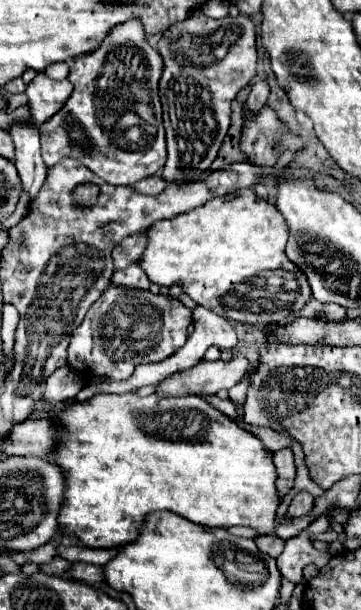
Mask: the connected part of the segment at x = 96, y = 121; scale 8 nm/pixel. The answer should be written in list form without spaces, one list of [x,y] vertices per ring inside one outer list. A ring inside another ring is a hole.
[[[140,19],[120,23],[106,35],[96,51],[74,57],[68,75],[70,83],[74,85],[74,93],[64,107],[52,115],[52,119],[38,127],[42,137],[42,159],[46,167],[54,167],[66,157],[80,159],[88,169],[112,185],[134,185],[140,179],[160,173],[166,163],[166,137],[162,125],[162,105],[158,97],[158,81],[162,71],[162,55],[150,47]]]

